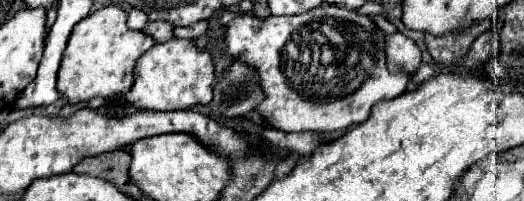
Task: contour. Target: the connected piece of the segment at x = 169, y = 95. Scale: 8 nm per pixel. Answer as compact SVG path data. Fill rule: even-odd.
M172 37L170 41L156 43L140 61L136 61L136 81L126 93L126 101L136 109L174 111L188 109L192 105L208 105L212 101L214 83L214 57L196 49L192 39Z

